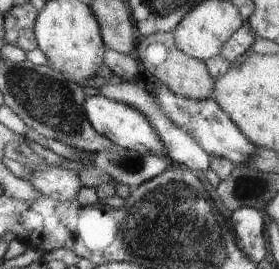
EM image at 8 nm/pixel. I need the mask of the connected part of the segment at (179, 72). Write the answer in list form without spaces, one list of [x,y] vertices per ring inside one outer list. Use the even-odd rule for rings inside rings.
[[[157,32],[147,37],[139,36],[134,53],[135,58],[141,63],[145,78],[165,84],[171,91],[186,98],[204,100],[215,95],[214,79],[211,74],[209,74],[205,62],[197,58],[189,57],[186,53],[183,53],[176,46],[172,32]],[[155,45],[165,45],[165,49],[167,49],[163,61],[158,65],[155,65]]]

